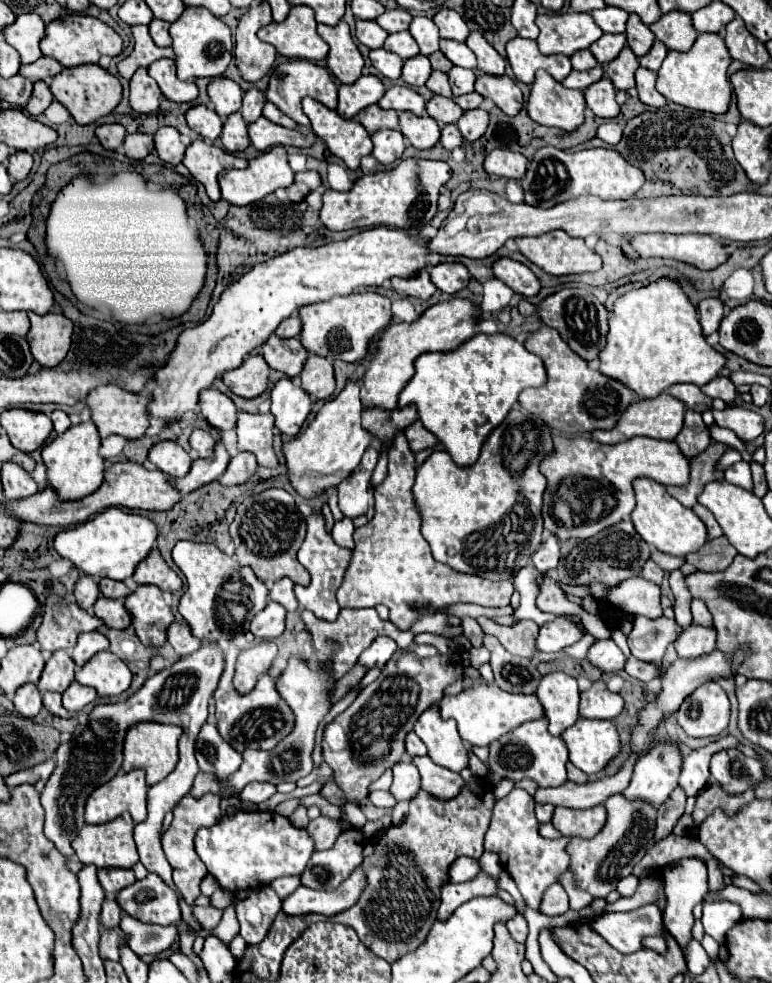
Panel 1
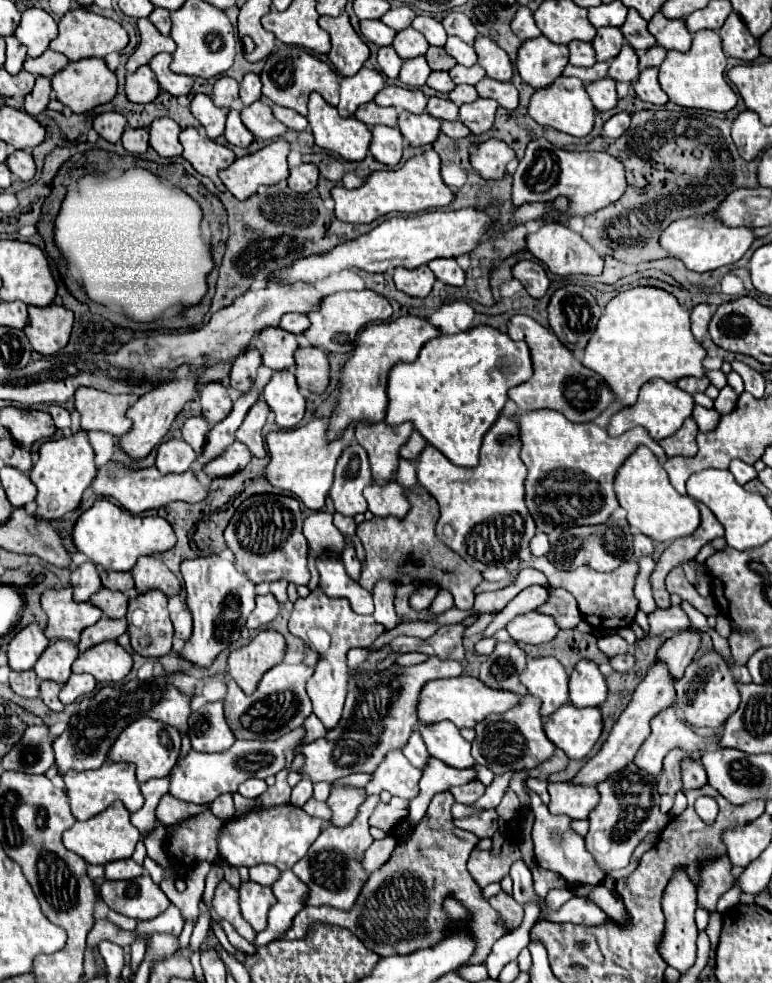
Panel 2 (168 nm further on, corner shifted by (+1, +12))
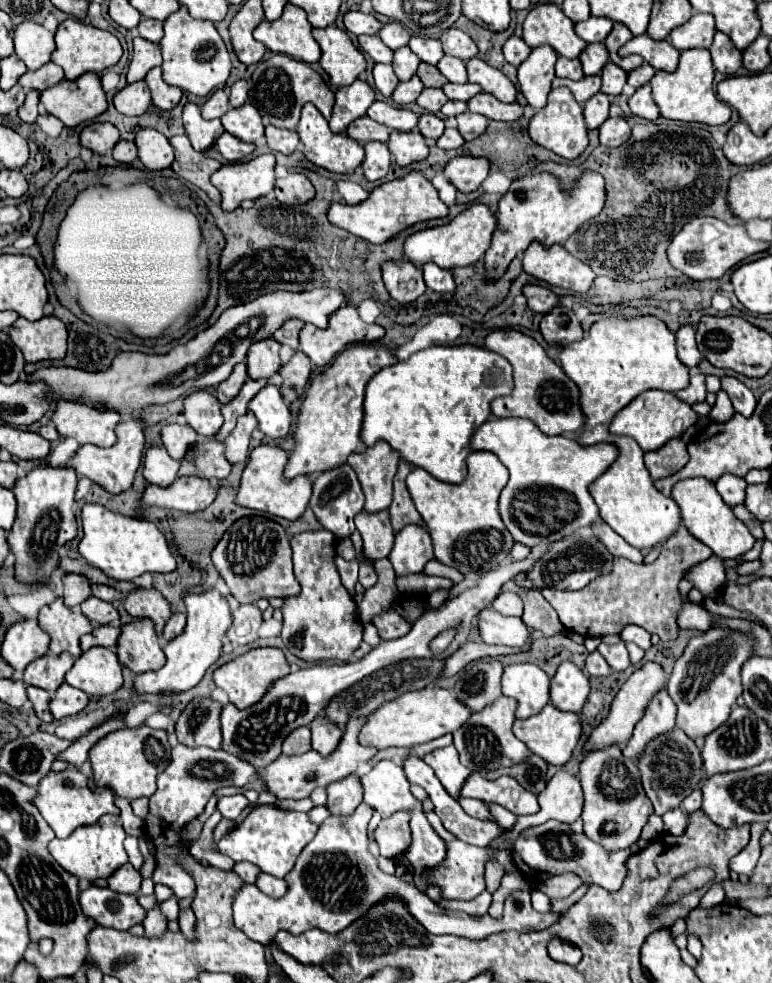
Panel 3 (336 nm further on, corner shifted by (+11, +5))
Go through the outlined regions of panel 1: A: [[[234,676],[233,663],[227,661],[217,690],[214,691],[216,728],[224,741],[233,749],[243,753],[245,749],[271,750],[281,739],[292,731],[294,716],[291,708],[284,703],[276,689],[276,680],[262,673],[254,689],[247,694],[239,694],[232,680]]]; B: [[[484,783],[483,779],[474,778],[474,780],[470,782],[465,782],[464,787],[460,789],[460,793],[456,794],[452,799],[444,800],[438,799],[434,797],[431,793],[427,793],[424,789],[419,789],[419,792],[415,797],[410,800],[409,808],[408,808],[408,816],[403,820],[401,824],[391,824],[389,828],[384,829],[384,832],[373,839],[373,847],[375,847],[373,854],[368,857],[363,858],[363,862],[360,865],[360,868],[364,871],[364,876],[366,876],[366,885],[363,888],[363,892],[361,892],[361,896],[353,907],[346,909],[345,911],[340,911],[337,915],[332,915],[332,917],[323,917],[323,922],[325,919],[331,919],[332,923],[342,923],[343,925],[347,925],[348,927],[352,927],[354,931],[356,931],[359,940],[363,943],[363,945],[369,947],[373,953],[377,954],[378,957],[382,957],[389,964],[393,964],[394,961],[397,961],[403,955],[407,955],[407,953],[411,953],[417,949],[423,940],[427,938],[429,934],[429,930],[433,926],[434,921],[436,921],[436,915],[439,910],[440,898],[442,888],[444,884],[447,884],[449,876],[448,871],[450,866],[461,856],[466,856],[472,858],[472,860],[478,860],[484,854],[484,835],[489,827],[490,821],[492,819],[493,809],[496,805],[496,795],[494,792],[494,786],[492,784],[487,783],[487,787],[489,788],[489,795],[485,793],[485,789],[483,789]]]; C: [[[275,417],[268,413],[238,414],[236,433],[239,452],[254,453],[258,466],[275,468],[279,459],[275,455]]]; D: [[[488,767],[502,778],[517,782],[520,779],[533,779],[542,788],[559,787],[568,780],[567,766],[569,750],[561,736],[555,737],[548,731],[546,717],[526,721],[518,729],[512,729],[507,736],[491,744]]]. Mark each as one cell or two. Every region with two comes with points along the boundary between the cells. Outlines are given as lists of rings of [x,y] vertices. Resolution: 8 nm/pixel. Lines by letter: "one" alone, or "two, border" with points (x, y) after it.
A: one
B: one
C: one
D: one

